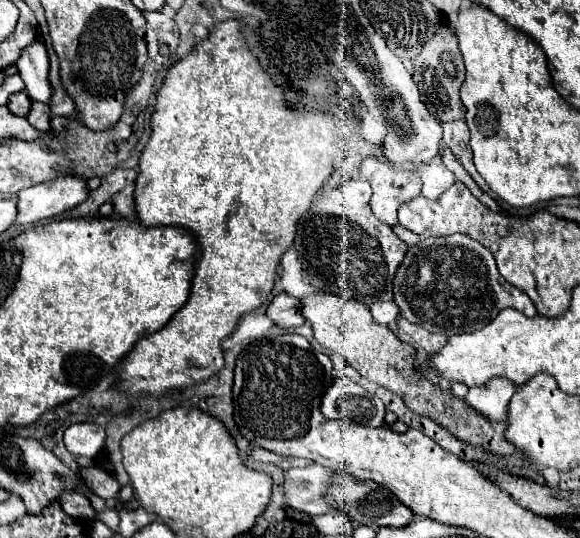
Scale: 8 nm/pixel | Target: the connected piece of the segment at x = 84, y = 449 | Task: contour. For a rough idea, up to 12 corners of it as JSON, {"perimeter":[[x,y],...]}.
{"perimeter":[[71,424],[65,446],[75,456],[95,458],[105,446],[105,428]]}

